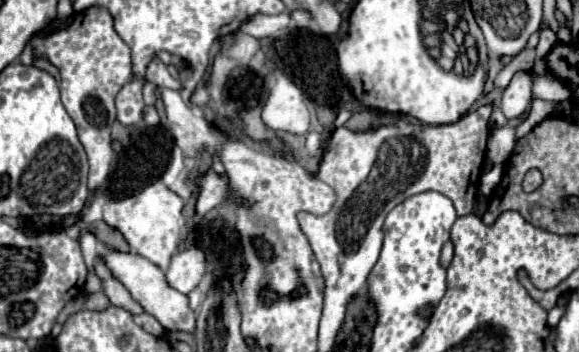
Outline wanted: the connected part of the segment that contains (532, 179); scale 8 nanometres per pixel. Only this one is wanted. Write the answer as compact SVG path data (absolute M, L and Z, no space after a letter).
M531 169L531 171L525 175L523 189L525 189L527 193L531 193L531 191L535 191L535 189L537 189L541 183L543 183L543 179L541 179L541 173L539 173L537 169Z

